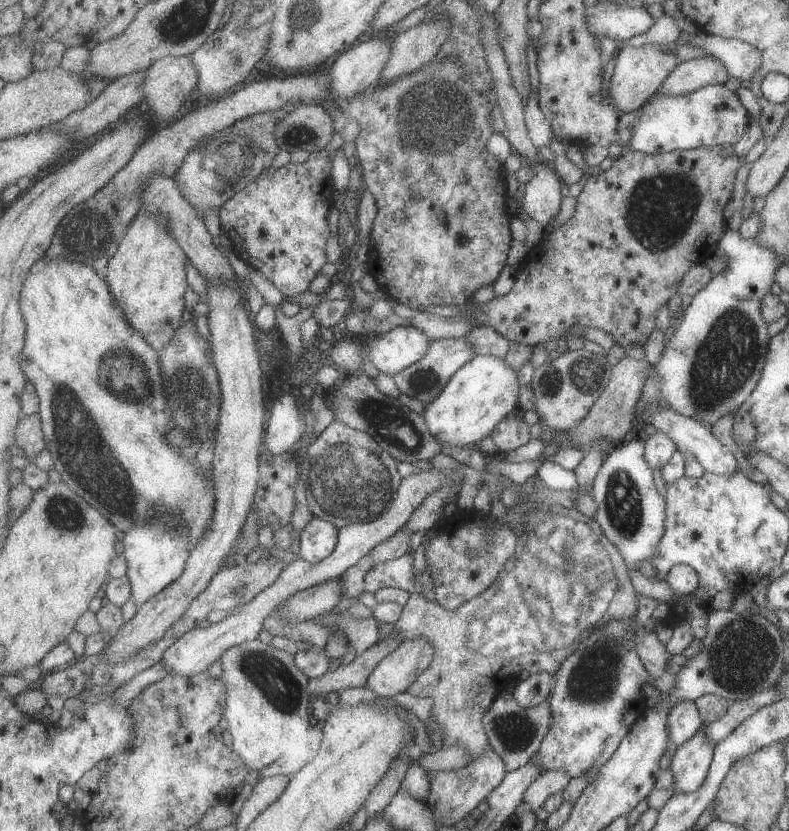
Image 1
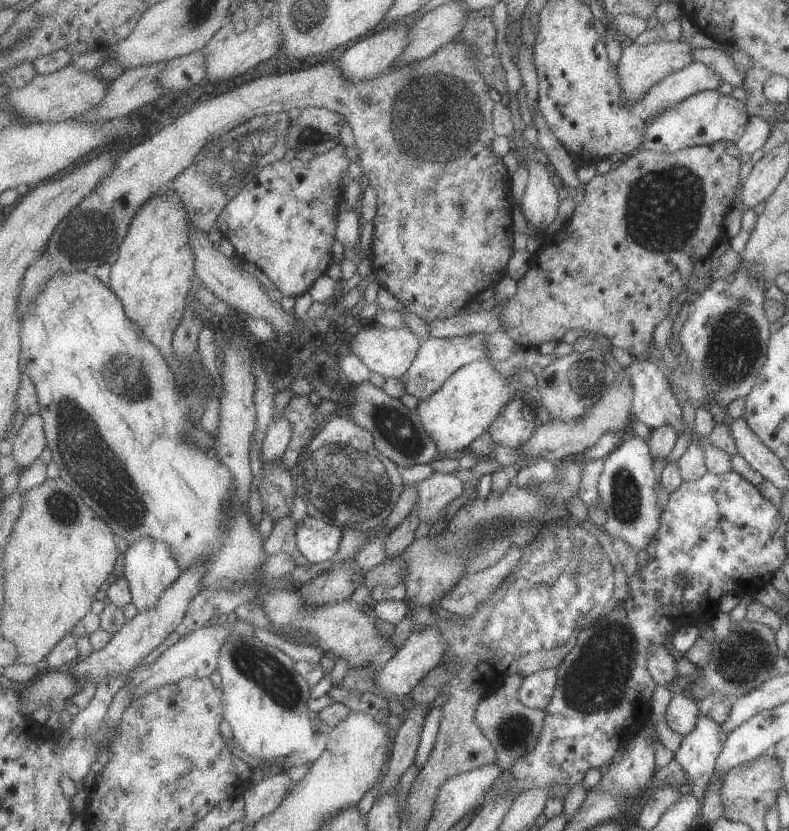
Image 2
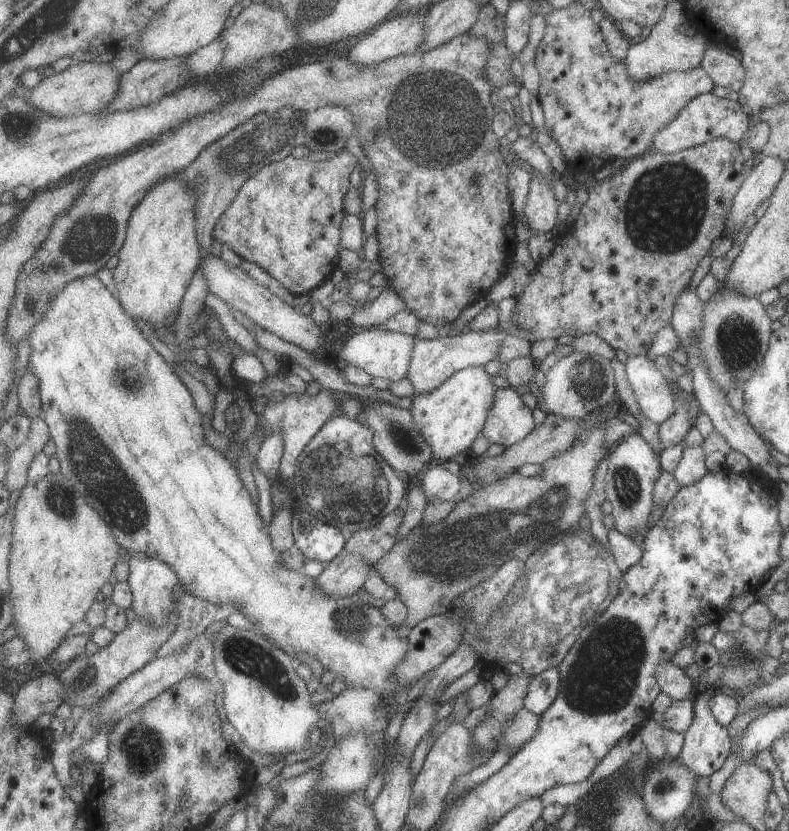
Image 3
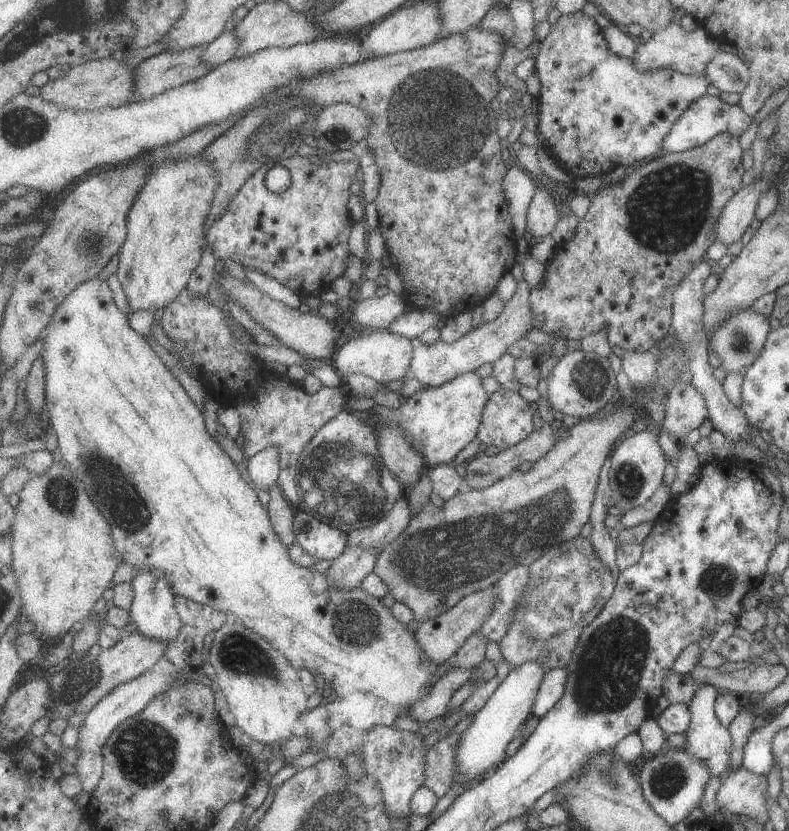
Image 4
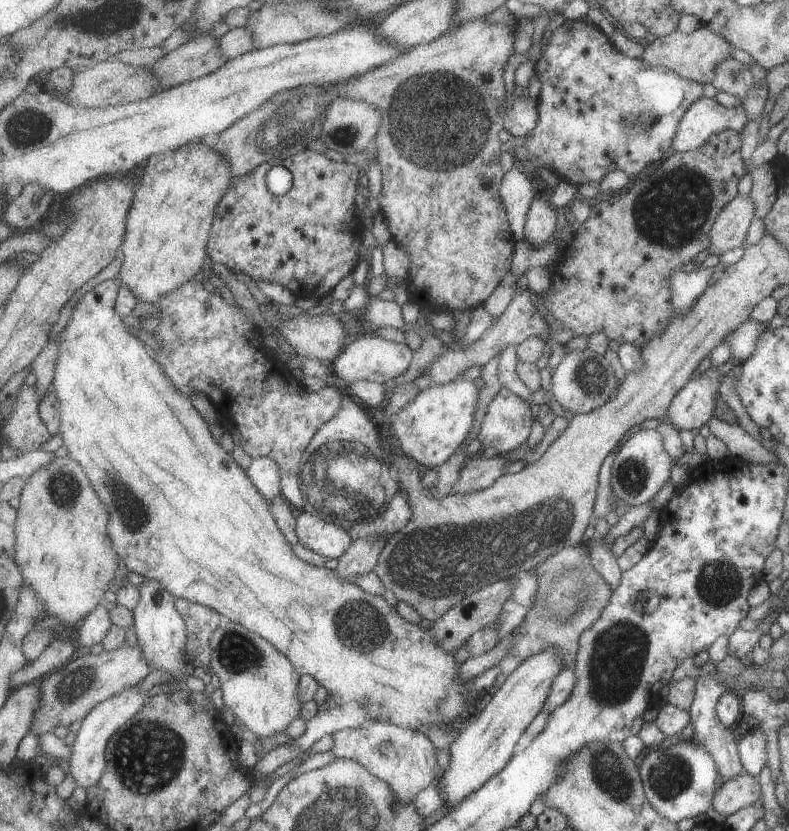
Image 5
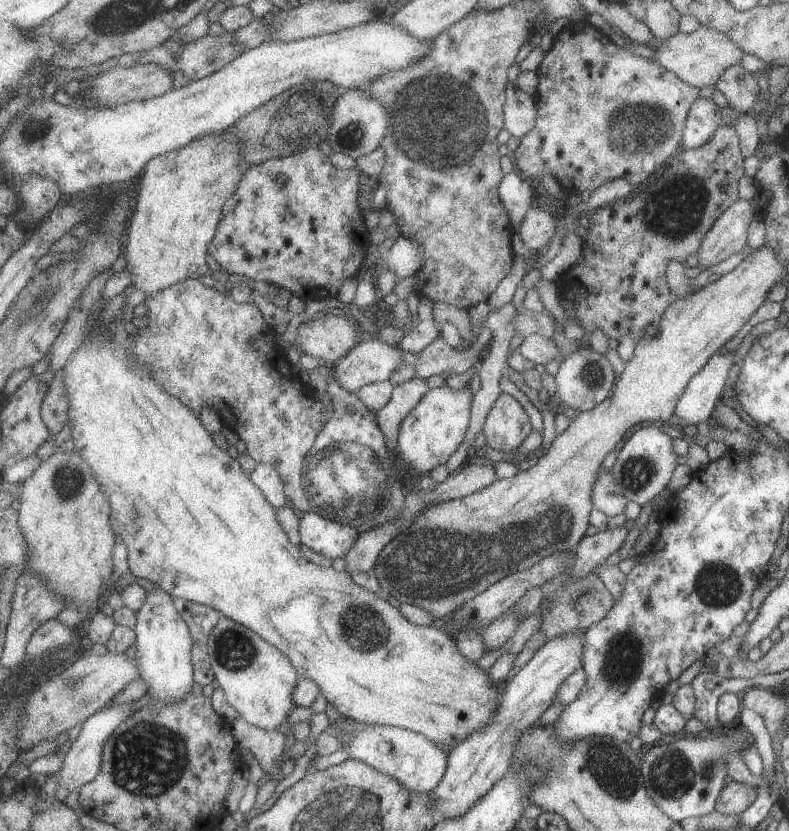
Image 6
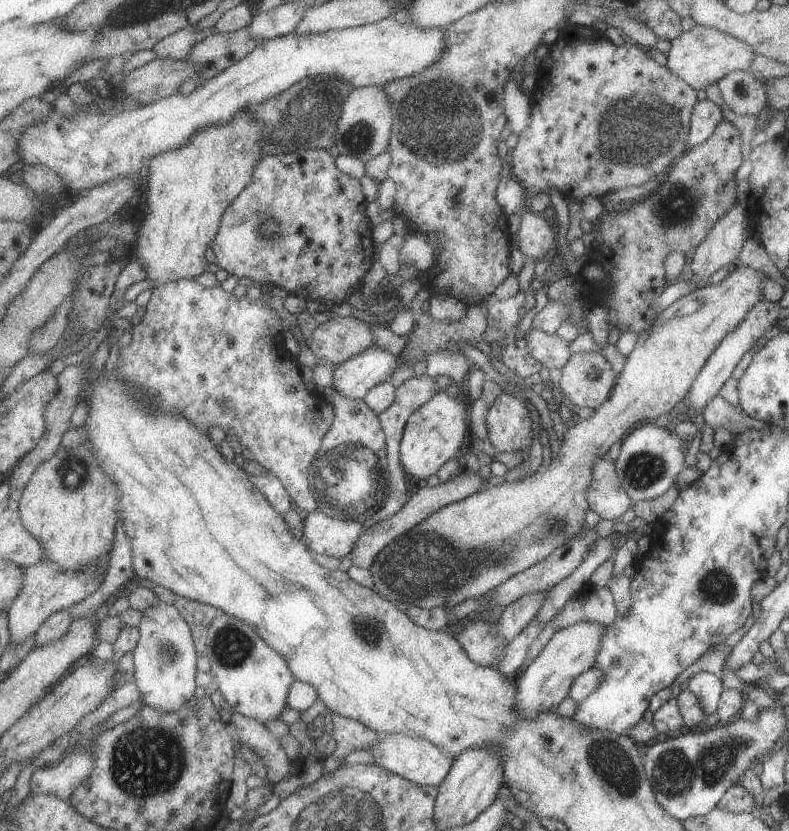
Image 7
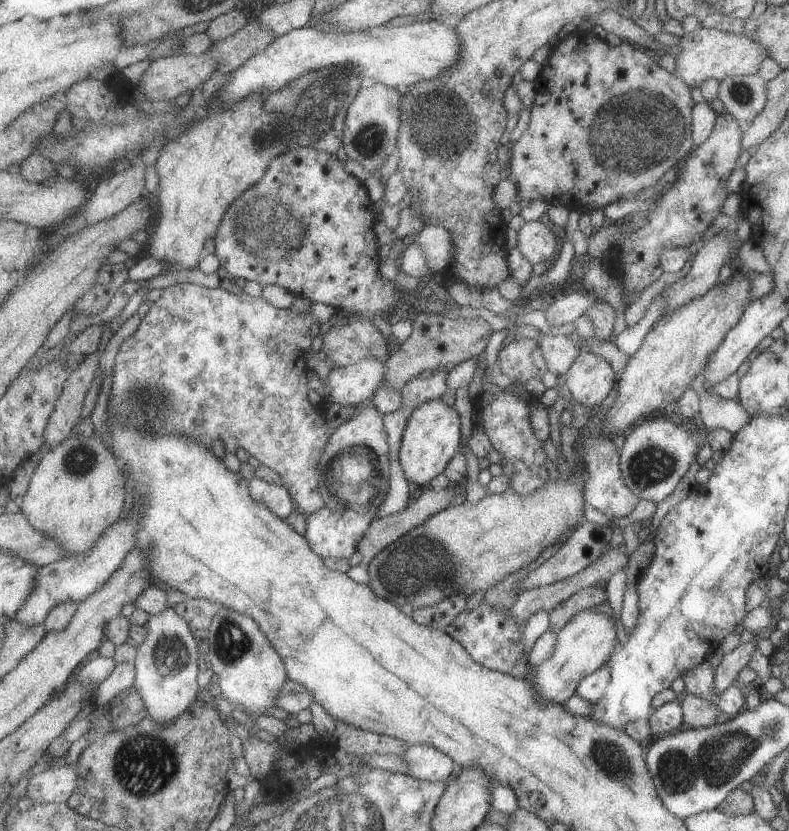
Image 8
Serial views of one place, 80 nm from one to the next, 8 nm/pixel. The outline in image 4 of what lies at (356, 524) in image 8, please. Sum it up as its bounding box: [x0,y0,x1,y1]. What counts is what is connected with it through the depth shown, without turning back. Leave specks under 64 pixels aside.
[292,512,347,561]

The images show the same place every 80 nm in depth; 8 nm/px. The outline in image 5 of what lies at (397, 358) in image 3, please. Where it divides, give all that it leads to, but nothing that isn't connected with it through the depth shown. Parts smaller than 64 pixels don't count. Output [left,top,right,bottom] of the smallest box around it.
[329,330,413,388]

